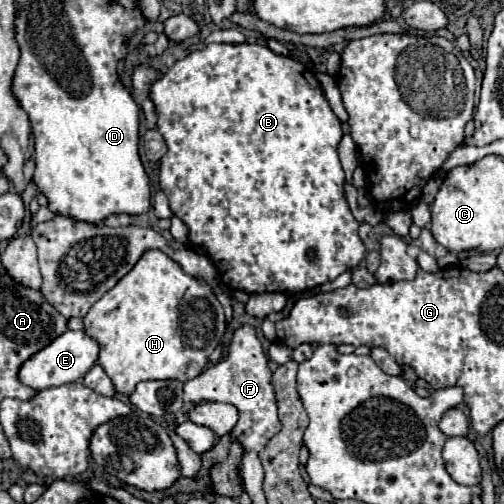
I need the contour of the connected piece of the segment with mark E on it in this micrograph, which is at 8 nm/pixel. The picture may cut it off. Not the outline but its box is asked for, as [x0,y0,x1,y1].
[18,331,98,391]

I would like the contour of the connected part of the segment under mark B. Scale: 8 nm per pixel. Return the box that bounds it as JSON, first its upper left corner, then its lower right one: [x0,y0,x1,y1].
[150,43,366,295]

